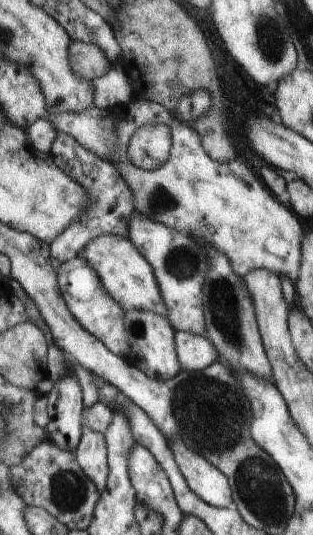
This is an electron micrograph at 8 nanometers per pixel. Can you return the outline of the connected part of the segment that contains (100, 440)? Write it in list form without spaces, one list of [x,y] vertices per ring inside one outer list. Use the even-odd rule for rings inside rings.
[[[87,426],[83,442],[77,451],[78,460],[104,493],[111,478],[110,444],[107,436]]]

